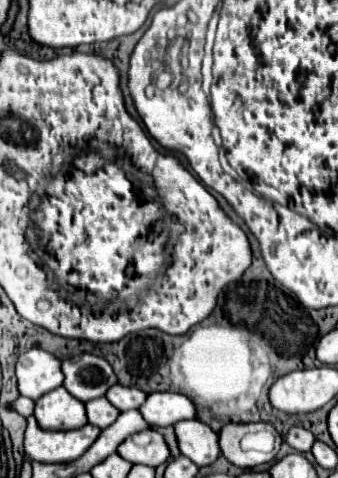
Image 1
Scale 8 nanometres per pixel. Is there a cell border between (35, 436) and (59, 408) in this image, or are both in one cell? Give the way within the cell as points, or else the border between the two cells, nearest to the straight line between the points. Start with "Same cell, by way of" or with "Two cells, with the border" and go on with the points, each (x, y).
Two cells, with the border (34, 415), (38, 424), (46, 430), (68, 431), (83, 428), (89, 423)

